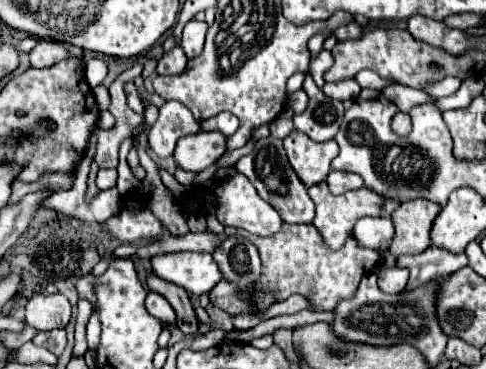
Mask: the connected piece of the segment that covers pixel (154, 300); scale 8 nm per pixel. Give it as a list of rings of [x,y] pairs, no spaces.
[[[148,293],[146,297],[146,311],[156,317],[160,323],[168,325],[168,327],[174,327],[176,325],[176,313],[172,311],[172,305],[158,293]]]

